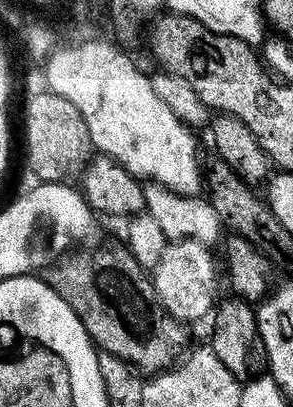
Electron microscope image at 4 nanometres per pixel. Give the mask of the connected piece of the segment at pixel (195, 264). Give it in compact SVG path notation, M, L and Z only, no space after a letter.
M194 239L169 242L152 271L153 285L160 305L181 323L205 319L211 314L218 296L218 275L211 248Z

